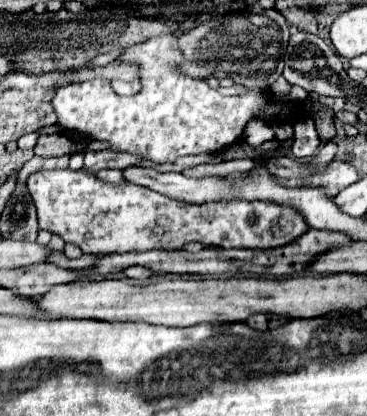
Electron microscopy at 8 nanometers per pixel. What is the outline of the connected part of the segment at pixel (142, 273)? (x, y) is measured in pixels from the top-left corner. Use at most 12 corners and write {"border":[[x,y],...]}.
{"border":[[132,265],[124,275],[132,279],[146,279],[152,275],[148,267]]}

